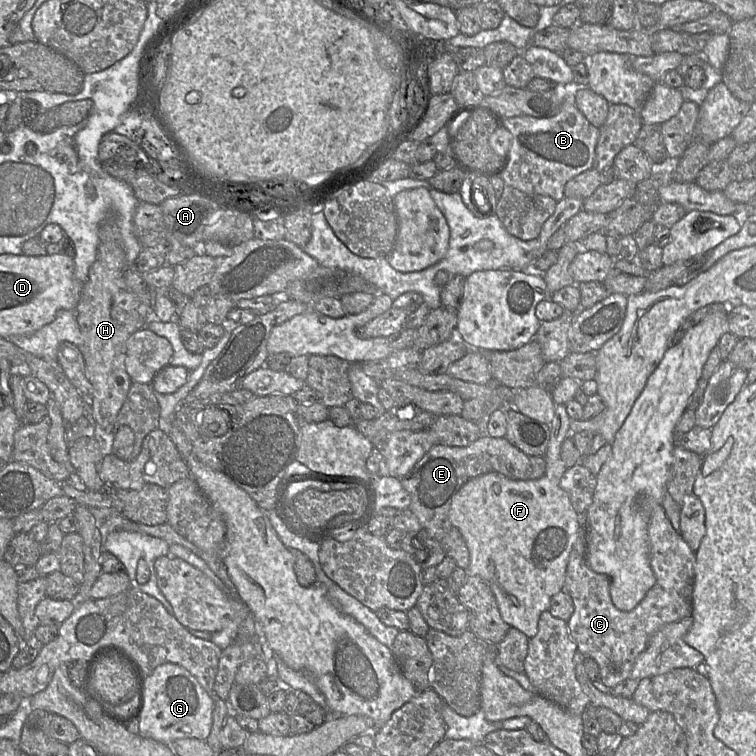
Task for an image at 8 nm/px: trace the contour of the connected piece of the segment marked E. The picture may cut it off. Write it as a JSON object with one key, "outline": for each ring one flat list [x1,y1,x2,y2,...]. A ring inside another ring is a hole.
{"outline":[[488,434,482,435,479,439,466,447,446,446,443,444,434,445,402,478,401,484,409,493,411,503,409,509,417,517,423,531,437,541,451,557,459,568,467,570,470,564,470,553,460,531,451,524,449,520,449,509,454,495,470,479,490,472,498,472,512,480,536,480,544,476,546,462,543,456,530,456,512,445,506,438,494,438]]}

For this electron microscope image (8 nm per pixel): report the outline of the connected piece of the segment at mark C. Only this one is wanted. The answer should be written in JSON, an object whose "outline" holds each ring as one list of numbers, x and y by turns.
{"outline":[[655,501,642,503,648,503,650,566,656,583,632,611,620,611,614,606,608,576,594,572,587,564,584,523,570,553,566,570,564,591,570,595,574,604,574,612,567,621,570,637,576,643,579,655,592,658,598,664,601,681,610,689,630,678,637,656,645,650,649,639,656,632,667,624,692,615,695,552,675,531,662,504]]}

